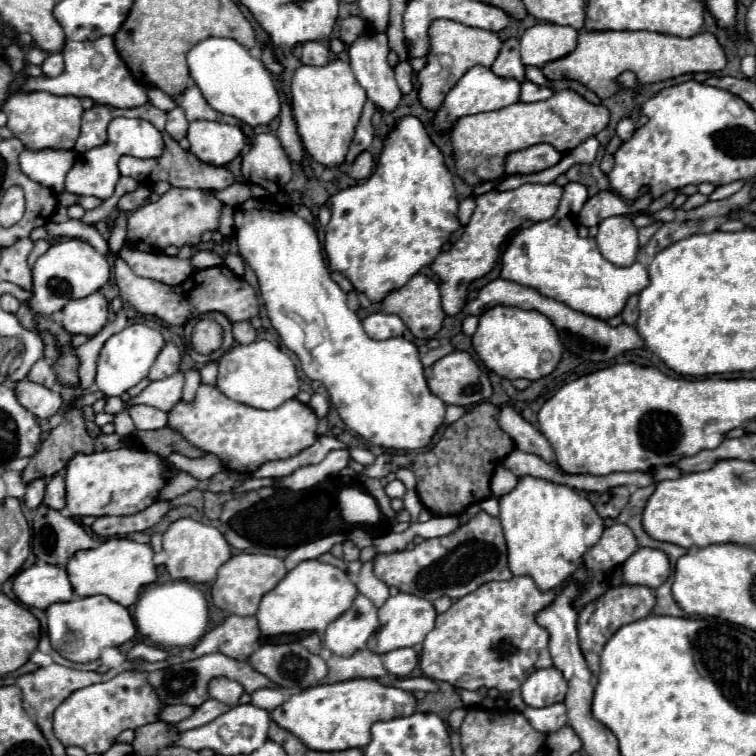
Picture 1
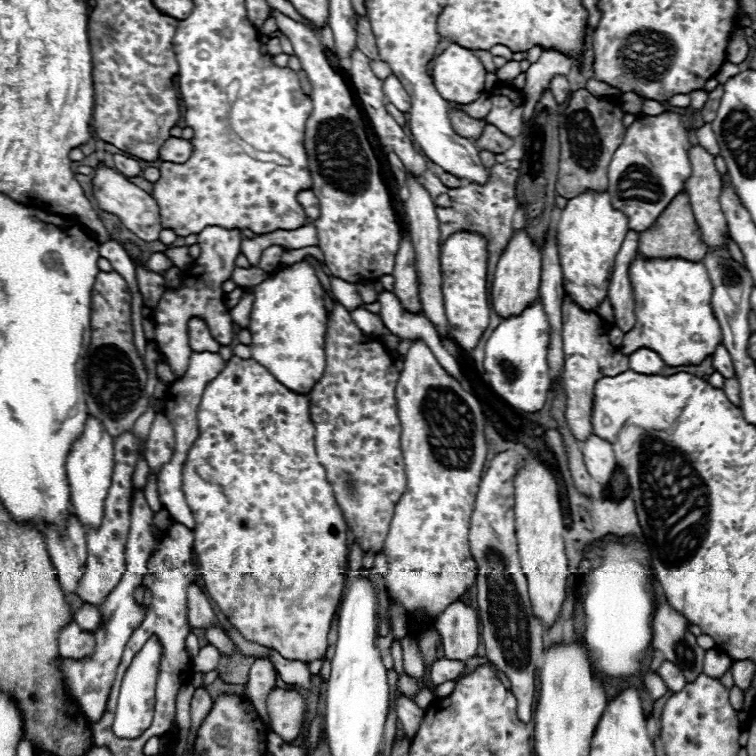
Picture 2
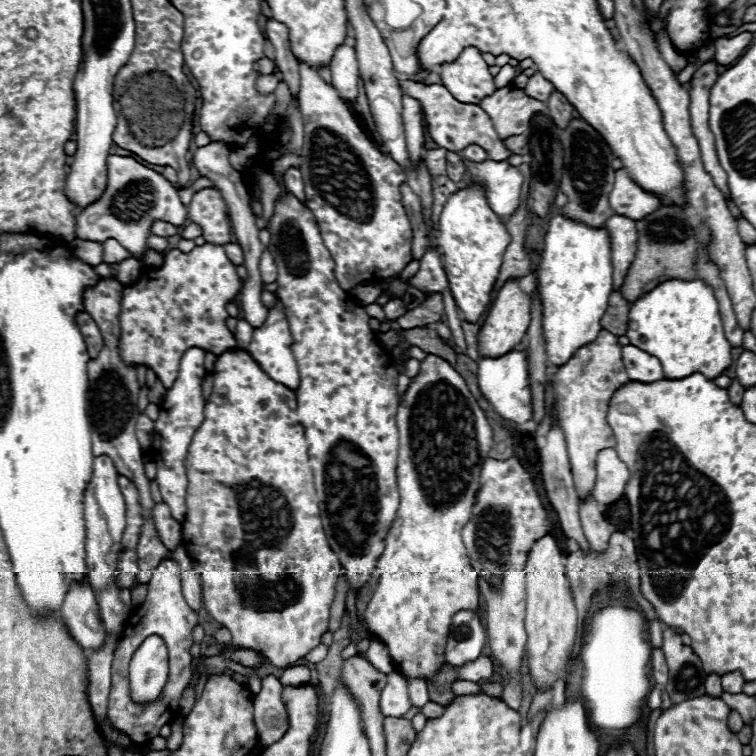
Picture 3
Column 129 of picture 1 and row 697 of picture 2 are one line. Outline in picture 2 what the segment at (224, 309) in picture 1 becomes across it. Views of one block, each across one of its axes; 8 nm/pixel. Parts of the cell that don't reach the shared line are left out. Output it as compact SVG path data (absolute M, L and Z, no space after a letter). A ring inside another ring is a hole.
M274 688L268 694L268 716L270 716L270 730L276 732L284 742L292 742L304 726L306 702L294 690Z

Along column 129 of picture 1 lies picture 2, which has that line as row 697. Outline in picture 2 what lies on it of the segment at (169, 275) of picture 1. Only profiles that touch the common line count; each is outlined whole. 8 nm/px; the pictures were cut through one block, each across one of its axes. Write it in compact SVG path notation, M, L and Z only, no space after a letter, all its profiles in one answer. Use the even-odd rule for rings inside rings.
M260 656L254 660L254 664L250 668L250 678L246 684L246 698L252 702L252 706L256 708L256 712L260 714L264 724L270 724L268 712L266 712L266 696L270 690L274 690L276 676L278 676L278 672L266 656Z

